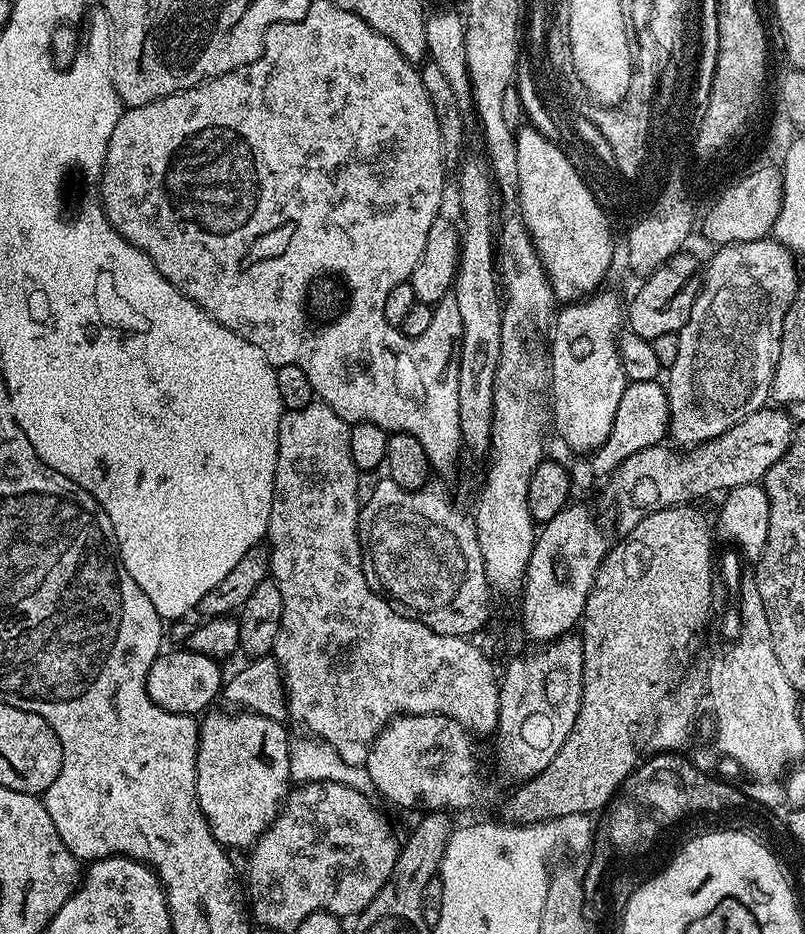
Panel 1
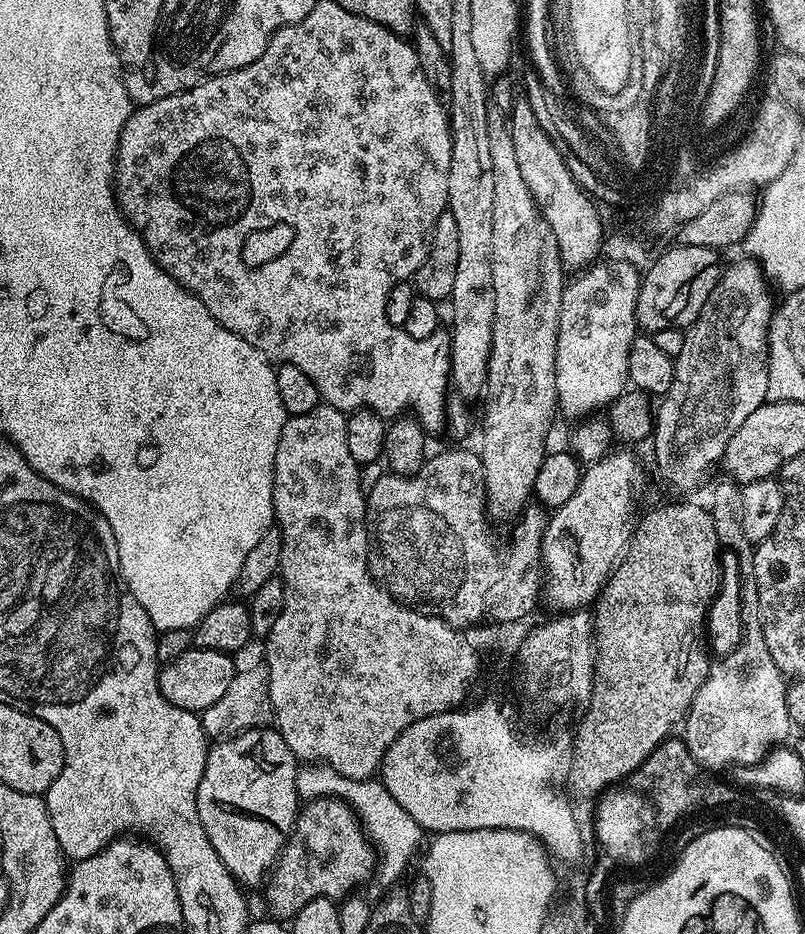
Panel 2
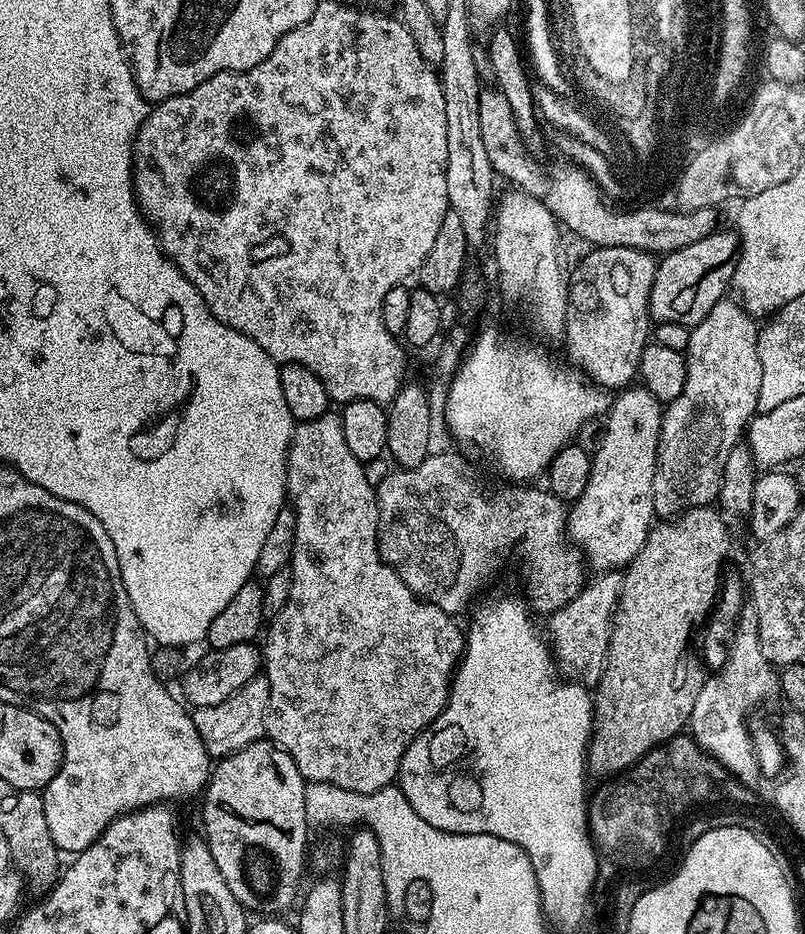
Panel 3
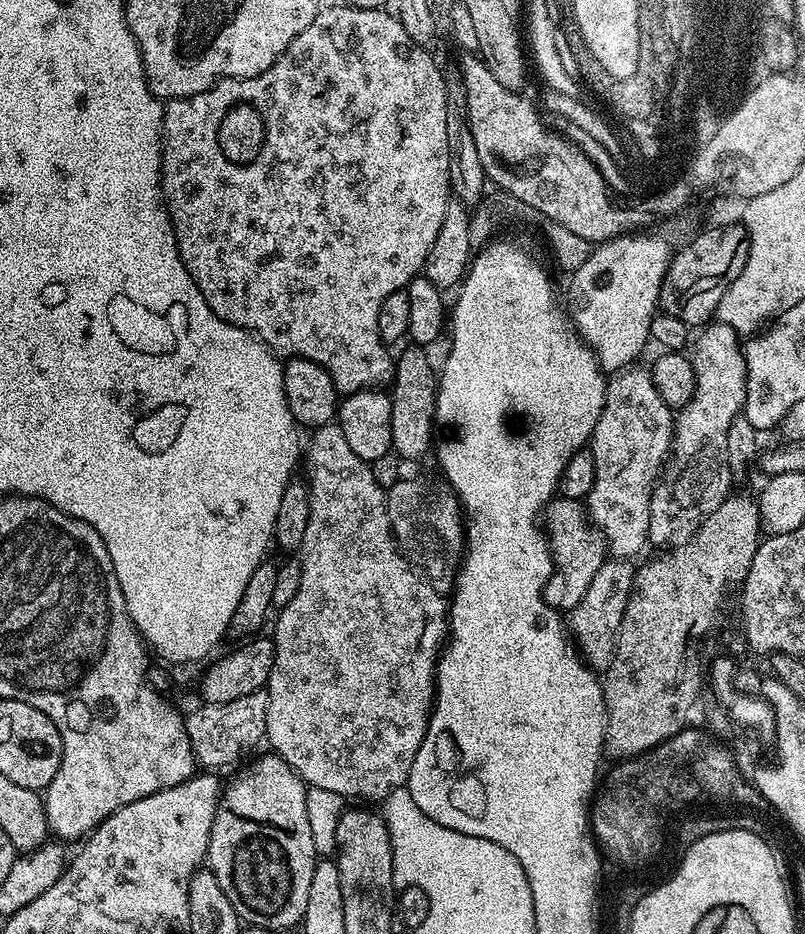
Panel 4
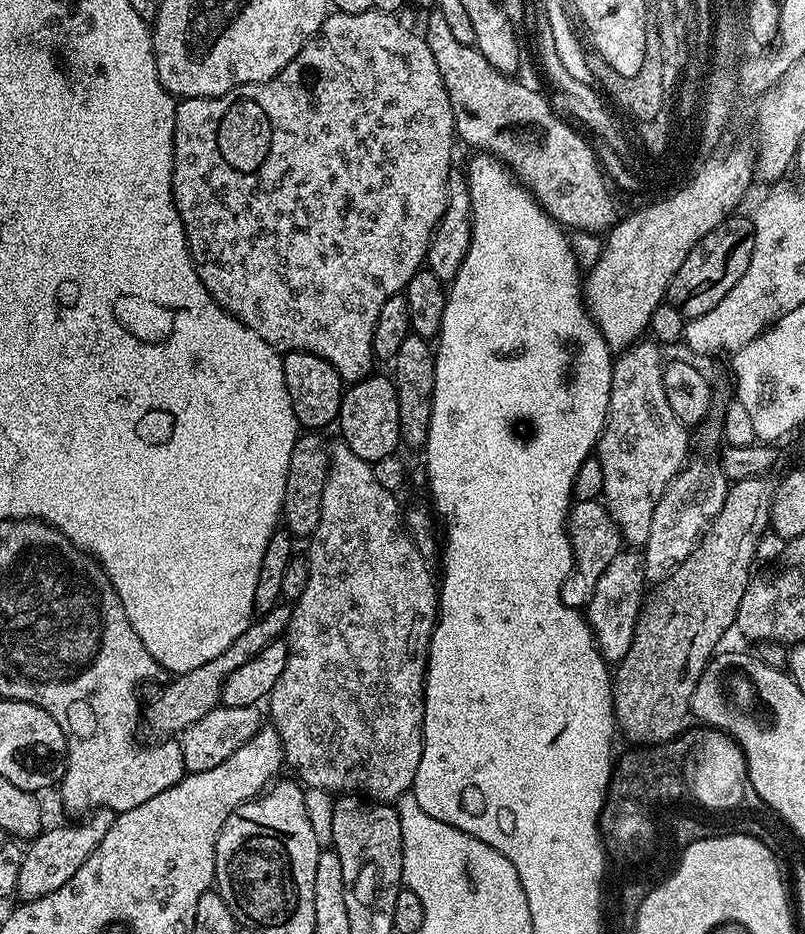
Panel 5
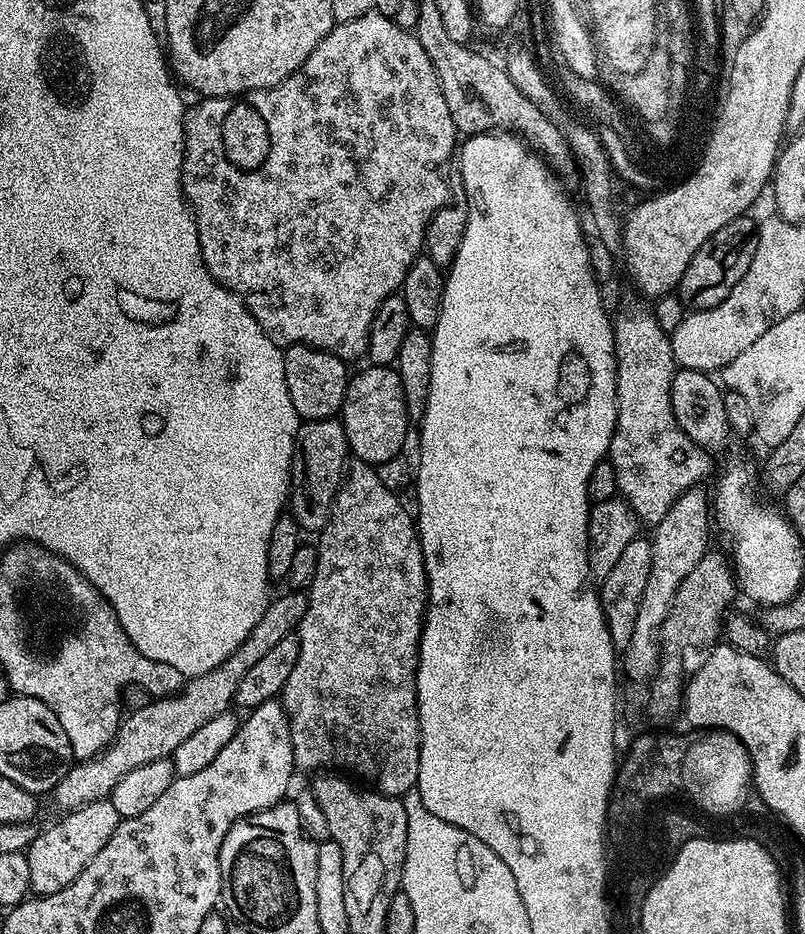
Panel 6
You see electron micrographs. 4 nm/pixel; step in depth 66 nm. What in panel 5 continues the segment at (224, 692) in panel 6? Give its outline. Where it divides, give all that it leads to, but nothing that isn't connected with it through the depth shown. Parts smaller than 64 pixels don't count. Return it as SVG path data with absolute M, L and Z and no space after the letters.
M284 602L277 604L269 612L259 613L248 628L242 630L242 634L238 634L238 638L234 638L234 642L230 642L230 646L226 646L222 654L218 654L218 658L210 658L210 662L206 662L206 666L198 666L198 670L179 673L173 679L176 680L173 684L165 683L163 685L165 688L149 704L147 701L142 712L143 723L145 725L148 723L149 730L156 735L153 737L175 737L183 732L186 726L198 722L202 714L210 714L210 710L217 708L220 704L220 691L224 685L224 679L234 674L234 670L238 670L242 662L254 658L254 654L270 646L273 640L281 639L287 633L291 617L292 609Z

